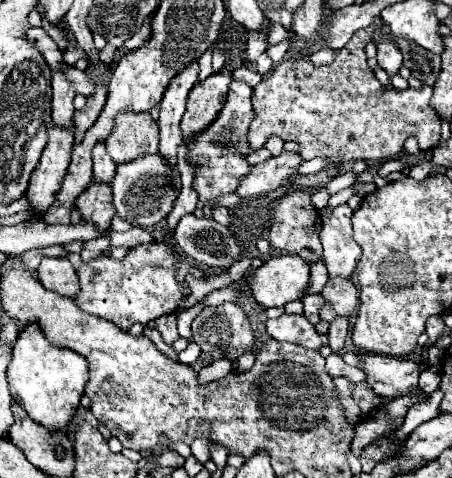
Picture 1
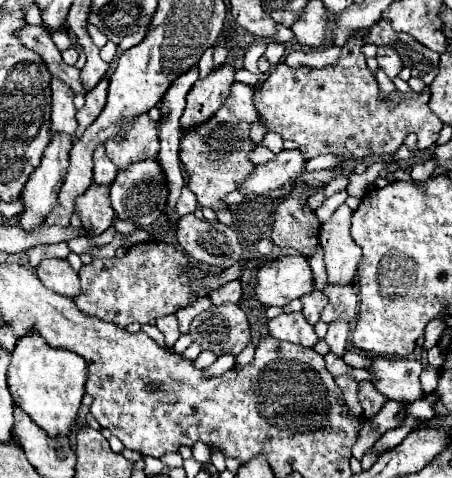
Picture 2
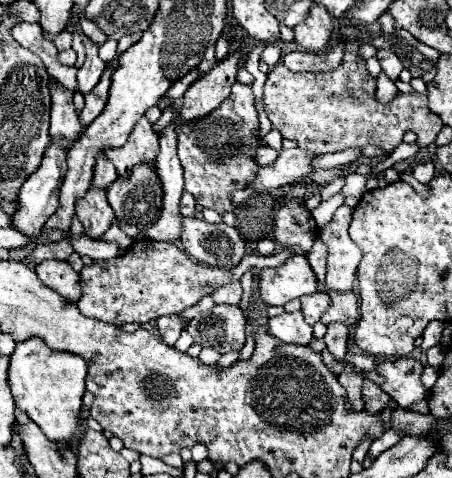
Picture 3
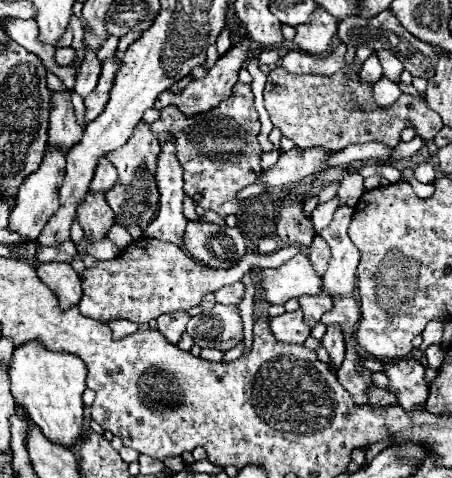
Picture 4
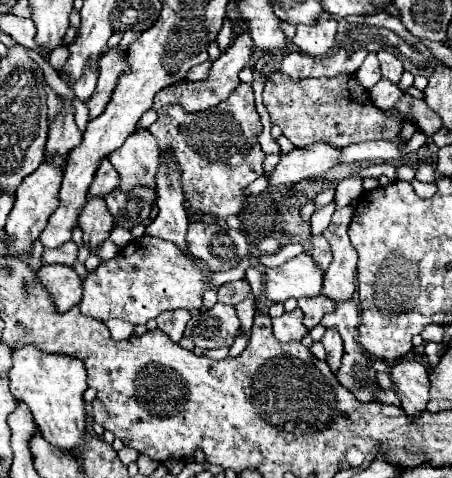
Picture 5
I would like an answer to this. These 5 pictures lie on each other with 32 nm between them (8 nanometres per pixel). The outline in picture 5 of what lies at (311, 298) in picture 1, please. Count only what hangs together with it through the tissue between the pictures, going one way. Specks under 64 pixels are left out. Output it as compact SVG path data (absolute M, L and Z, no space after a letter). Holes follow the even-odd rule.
M316 296L316 300L298 300L298 306L304 312L304 326L308 330L312 330L316 324L320 324L324 314L332 312L332 308L336 304L332 300L328 300L326 296Z

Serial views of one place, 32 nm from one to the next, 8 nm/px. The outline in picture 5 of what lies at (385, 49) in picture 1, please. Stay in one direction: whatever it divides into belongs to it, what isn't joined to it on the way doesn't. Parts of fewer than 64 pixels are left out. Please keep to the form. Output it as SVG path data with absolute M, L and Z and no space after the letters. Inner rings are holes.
M378 52L378 60L380 60L380 74L384 80L390 80L392 84L400 82L400 76L404 72L400 60L390 54L390 52Z

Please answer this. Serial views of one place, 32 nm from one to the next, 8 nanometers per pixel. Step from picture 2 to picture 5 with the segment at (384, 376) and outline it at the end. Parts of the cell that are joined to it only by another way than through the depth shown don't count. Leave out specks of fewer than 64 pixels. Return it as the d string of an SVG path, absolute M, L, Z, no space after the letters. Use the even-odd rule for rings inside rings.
M402 360L392 366L390 378L396 384L402 410L408 412L410 418L420 416L430 400L430 380L426 368L414 360Z

